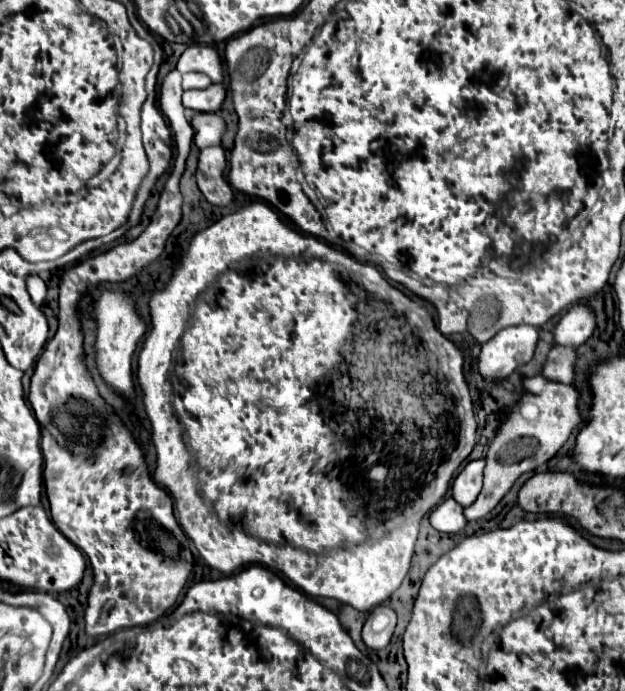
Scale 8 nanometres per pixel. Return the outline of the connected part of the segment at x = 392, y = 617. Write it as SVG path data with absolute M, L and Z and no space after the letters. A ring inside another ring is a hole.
M378 605L376 609L370 611L362 627L362 641L368 649L384 649L390 643L394 629L396 629L396 613L386 605Z

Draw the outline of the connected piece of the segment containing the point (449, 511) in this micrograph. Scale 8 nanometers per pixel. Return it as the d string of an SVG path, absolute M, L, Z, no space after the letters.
M452 497L444 499L430 515L430 523L434 529L442 533L458 533L466 527L466 517L464 517L464 507L456 503Z

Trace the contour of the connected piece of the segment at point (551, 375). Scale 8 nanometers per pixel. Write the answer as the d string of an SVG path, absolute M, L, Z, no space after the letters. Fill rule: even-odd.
M554 347L548 353L548 359L544 363L542 375L552 381L572 383L574 381L574 365L576 365L576 349L572 347Z

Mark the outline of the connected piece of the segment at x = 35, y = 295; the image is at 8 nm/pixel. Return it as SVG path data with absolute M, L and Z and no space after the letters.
M30 275L26 279L26 285L28 285L28 293L30 293L34 305L40 307L42 301L44 301L44 297L46 297L46 285L44 285L44 281L38 275Z

